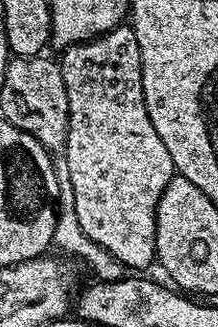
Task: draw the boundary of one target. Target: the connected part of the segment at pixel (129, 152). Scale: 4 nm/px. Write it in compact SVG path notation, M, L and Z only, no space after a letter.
M124 23L110 29L107 33L102 33L99 37L94 37L91 41L80 41L77 45L66 46L62 50L63 61L58 62L61 75L65 79L65 95L69 99L69 127L67 128L67 143L65 146L65 156L69 163L69 179L73 179L73 199L77 207L77 223L81 223L81 231L93 239L111 254L116 262L128 265L131 271L147 271L152 264L156 264L155 255L155 212L157 203L165 191L165 187L170 183L171 178L176 176L177 170L169 151L165 151L165 143L161 143L161 135L153 131L153 123L149 119L149 111L145 107L145 95L143 94L143 84L141 83L141 47L137 47L137 35L130 24Z

